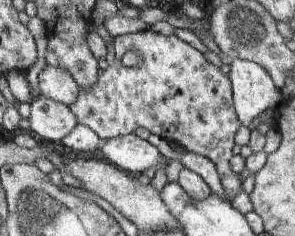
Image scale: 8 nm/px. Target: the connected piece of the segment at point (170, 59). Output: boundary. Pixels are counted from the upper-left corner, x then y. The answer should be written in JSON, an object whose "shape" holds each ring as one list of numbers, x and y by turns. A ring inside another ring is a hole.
{"shape":[[140,30,135,33,125,33,112,38,116,60,106,70,100,70,96,85,90,90,81,88,76,103,70,105,79,124,90,127,100,137,101,141,133,134,137,127,149,129,151,134,157,134,167,142,173,141,187,149,208,157,215,164,224,189,224,197,233,201,241,191,241,179,235,175,231,167,233,155,233,137,235,131,242,125,239,115,235,115,233,95,231,95,231,80,223,75,221,70,207,63,207,59,190,44,184,42,175,34,165,36,153,30],[135,49,141,57,138,65,128,67,120,63,123,54]]}

